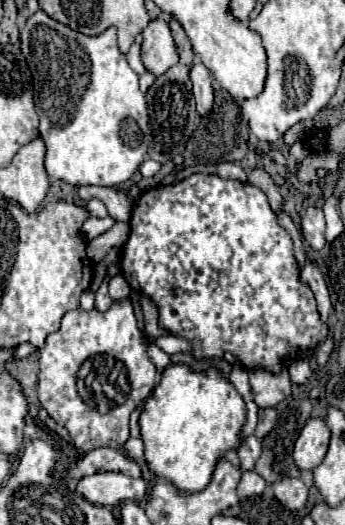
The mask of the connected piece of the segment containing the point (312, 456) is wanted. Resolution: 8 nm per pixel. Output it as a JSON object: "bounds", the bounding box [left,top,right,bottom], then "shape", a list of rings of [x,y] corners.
{"bounds":[293,419,329,471],"shape":[[[309,419],[305,427],[301,429],[295,449],[293,449],[293,461],[299,467],[299,471],[311,471],[317,467],[329,445],[329,429],[323,419]]]}

